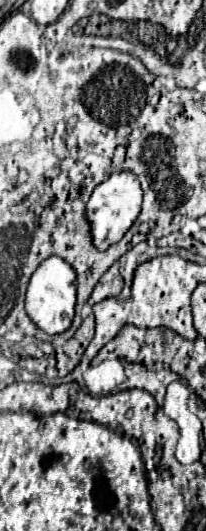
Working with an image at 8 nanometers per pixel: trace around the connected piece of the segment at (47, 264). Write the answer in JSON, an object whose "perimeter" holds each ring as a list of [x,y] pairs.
{"perimeter":[[[51,256],[43,260],[37,270],[29,278],[27,296],[25,296],[25,310],[27,316],[37,324],[45,334],[55,336],[71,326],[73,314],[75,314],[75,300],[77,300],[77,276],[73,274],[73,268],[59,256]]]}

